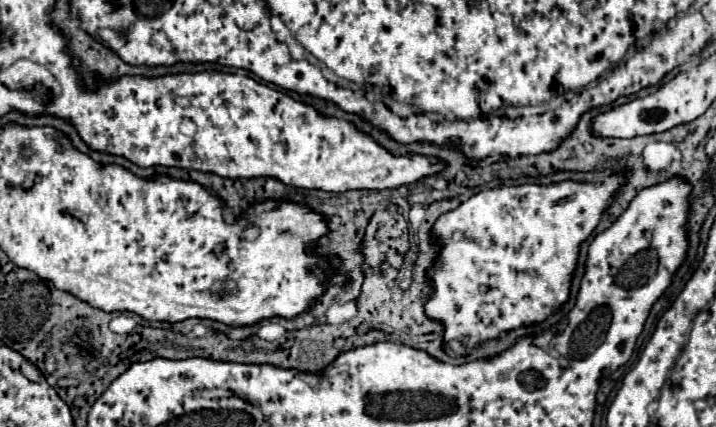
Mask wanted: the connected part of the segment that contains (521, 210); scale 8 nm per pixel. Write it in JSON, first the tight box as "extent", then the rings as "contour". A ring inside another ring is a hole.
{"extent":[425,176,617,352],"contour":[[[617,176],[599,184],[561,182],[549,186],[503,186],[497,190],[483,190],[459,208],[443,214],[435,224],[435,232],[449,242],[449,256],[447,262],[437,266],[431,274],[435,280],[433,298],[425,304],[425,312],[445,324],[445,342],[459,342],[467,348],[467,352],[471,352],[483,340],[497,338],[523,324],[543,322],[561,304],[565,304],[579,258],[579,246],[595,230],[615,192]],[[455,232],[461,232],[463,238],[453,240]]]}

